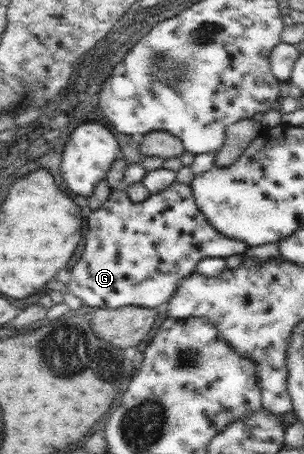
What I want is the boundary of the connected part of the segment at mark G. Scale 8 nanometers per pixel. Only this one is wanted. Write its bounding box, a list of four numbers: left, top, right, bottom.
[68,181,246,309]

